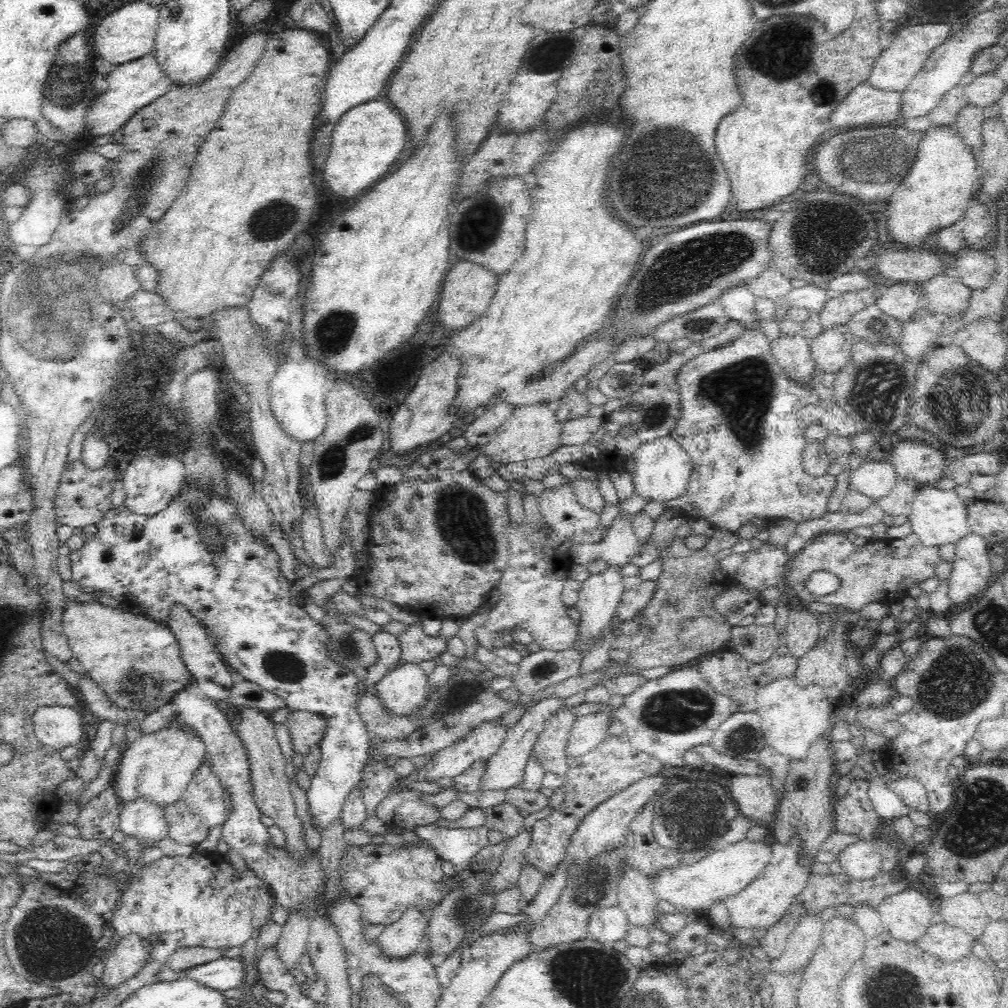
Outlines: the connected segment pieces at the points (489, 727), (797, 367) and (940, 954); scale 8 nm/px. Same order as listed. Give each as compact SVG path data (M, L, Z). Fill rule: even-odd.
M494 721L482 722L479 726L476 726L473 730L470 730L463 738L452 743L450 746L443 748L435 753L435 756L431 760L427 760L426 764L420 768L414 768L413 772L407 777L397 777L396 781L390 786L390 792L405 791L410 786L411 782L424 782L434 780L437 778L454 778L459 774L462 774L465 770L468 770L476 760L488 760L495 752L498 752L500 744L504 742L504 738L508 733L509 728L506 726L499 726ZM403 779L401 787L397 790L393 790L400 780Z
M801 333L781 334L771 342L771 356L790 379L813 388L812 374L816 364L811 356L809 341L804 339Z
M934 924L930 925L927 933L917 940L915 947L934 958L953 961L971 956L974 940L975 938L964 929Z

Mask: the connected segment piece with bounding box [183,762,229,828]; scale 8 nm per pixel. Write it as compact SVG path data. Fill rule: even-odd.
M204 762L196 769L185 792L183 800L208 828L224 824L229 816L224 805L224 788L212 773L210 764Z

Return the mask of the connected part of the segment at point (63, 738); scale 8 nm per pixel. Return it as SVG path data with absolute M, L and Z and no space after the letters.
M39 706L33 717L36 738L56 751L75 746L83 734L82 718L81 712L74 707Z

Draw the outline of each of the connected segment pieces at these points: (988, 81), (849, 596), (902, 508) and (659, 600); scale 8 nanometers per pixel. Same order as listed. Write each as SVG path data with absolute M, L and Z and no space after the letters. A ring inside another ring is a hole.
M992 71L980 75L965 87L965 96L969 102L984 108L994 102L998 102L1005 89L1004 81Z
M824 533L792 556L787 562L784 581L792 598L806 605L809 602L823 602L845 606L851 612L860 610L869 602L882 602L892 606L896 601L901 601L904 595L908 595L907 590L912 584L935 576L934 568L941 561L938 550L938 547L924 546L920 537L914 533L901 539L868 541L863 546L850 543L844 533ZM818 571L831 572L838 576L841 580L840 588L826 596L808 592L806 580L813 572Z
M897 476L897 483L894 488L879 501L885 514L894 516L908 516L912 512L912 503L916 491L921 487L912 479L900 479Z
M715 529L702 548L692 550L685 546L684 539L675 535L672 542L659 552L663 569L655 580L655 591L644 610L646 622L652 630L644 644L631 654L628 667L634 668L634 671L658 666L688 667L690 661L700 656L712 656L729 646L731 624L713 609L713 598L720 591L739 584L732 581L714 555L734 546L739 538L735 532Z

